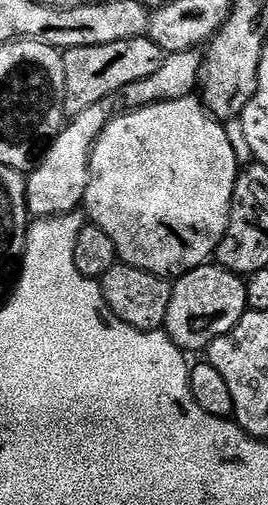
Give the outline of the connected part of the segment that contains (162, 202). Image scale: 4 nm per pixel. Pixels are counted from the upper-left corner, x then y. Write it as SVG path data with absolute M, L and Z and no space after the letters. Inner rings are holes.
M196 95L164 100L146 108L136 108L134 112L120 113L114 116L101 131L91 154L83 212L99 230L103 230L103 234L107 234L107 238L111 238L111 242L115 242L115 250L120 263L150 272L152 276L176 278L183 275L184 272L195 270L199 265L206 263L216 253L217 247L221 245L221 240L229 225L229 215L233 209L233 191L237 185L238 171L239 165L235 158L235 150L231 150L231 138L227 138L225 124L213 117Z

